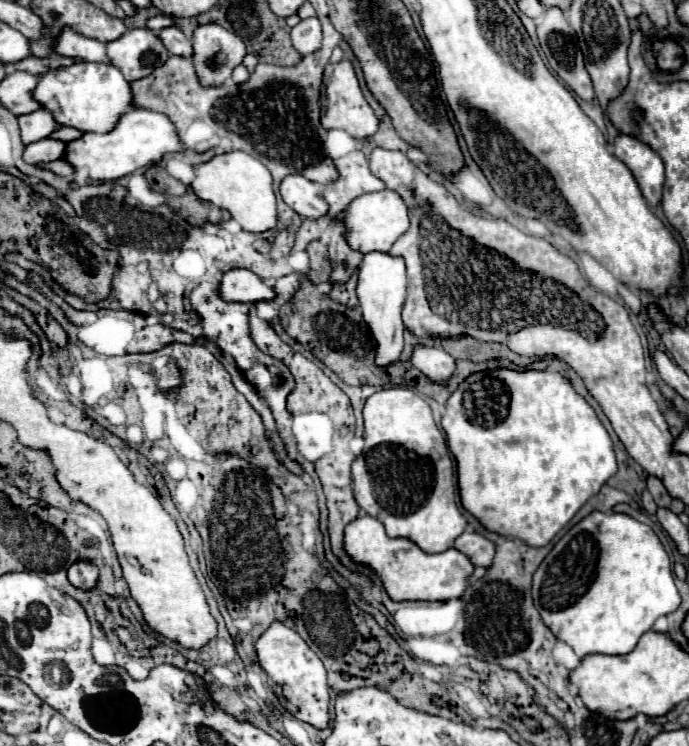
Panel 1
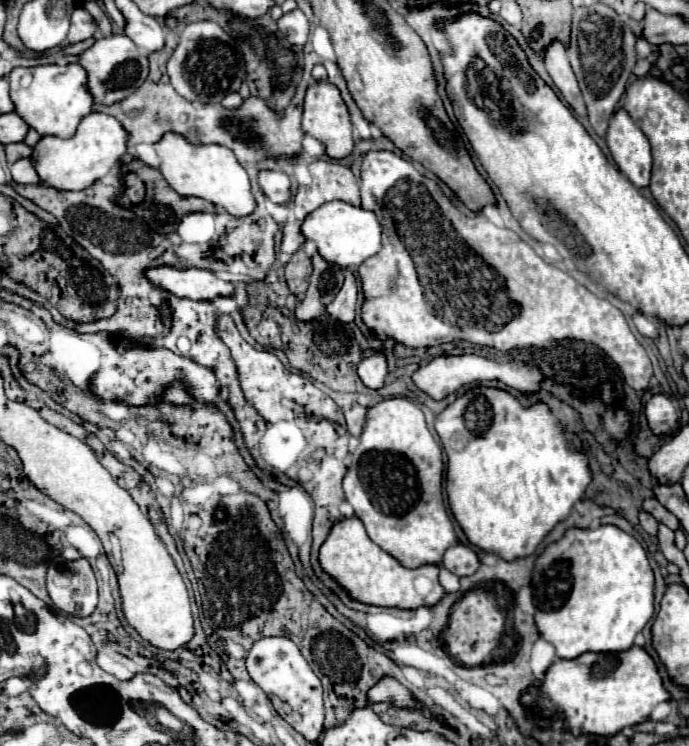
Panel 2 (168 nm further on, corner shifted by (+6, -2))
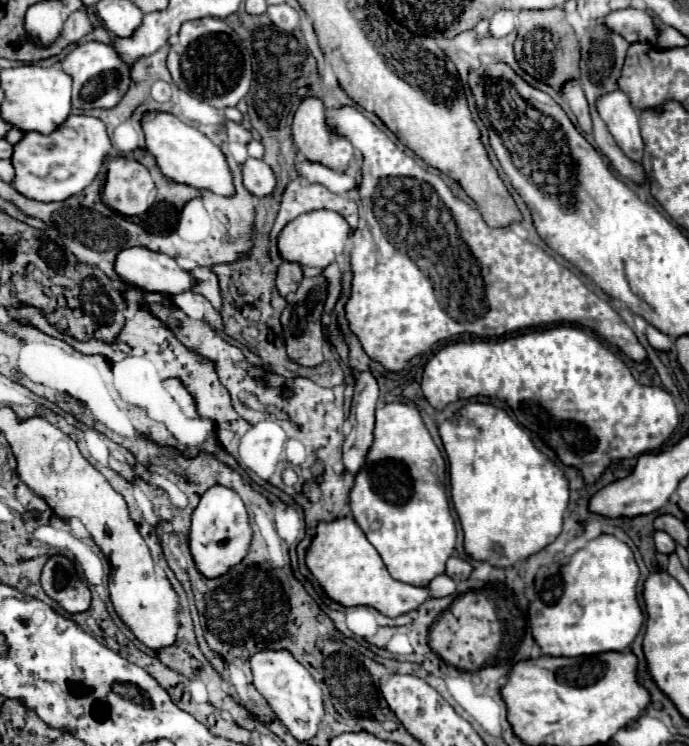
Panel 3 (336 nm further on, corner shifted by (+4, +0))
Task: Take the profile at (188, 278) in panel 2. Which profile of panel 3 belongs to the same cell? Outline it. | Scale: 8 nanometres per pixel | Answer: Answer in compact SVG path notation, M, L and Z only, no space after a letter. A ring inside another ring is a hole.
M126 248L116 258L116 272L128 282L148 292L180 294L192 290L196 280L172 256L148 248Z

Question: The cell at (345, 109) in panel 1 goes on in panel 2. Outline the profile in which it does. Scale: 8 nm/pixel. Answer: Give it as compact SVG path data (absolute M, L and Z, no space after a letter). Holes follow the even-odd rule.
M314 82L304 98L304 116L302 116L302 130L304 134L320 140L326 146L326 156L332 160L346 158L354 148L352 138L352 122L348 116L348 108L340 98L338 88L328 82Z

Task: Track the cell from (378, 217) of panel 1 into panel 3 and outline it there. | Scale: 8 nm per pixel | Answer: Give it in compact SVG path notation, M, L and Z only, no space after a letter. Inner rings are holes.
M314 210L300 214L280 232L278 250L284 260L298 262L300 266L310 266L310 268L326 268L346 252L346 244L350 242L350 238L352 238L352 228L342 214L334 210Z

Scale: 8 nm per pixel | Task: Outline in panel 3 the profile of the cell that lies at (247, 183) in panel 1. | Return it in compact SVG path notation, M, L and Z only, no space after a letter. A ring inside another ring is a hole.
M158 112L152 116L146 114L142 120L142 128L146 134L146 150L154 154L158 168L162 170L164 176L168 176L170 180L178 184L194 186L198 190L210 190L220 196L236 194L232 172L228 168L224 152L210 138L206 138L200 130L184 124L174 114L166 114L166 112Z

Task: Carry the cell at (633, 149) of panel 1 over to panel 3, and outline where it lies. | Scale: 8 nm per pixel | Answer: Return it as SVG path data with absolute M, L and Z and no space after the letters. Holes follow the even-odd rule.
M610 92L598 100L600 118L606 122L610 134L614 136L616 144L632 162L642 162L644 154L644 140L640 136L638 114L630 104L630 98L622 92Z

